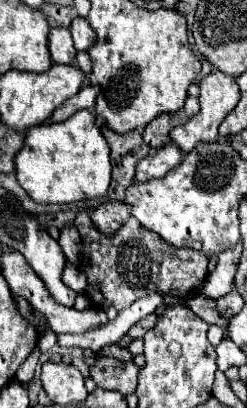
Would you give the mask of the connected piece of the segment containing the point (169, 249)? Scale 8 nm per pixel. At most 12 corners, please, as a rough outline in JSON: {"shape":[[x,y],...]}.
{"shape":[[88,212],[86,294],[122,310],[148,292],[182,298],[206,280],[202,252],[130,218],[114,238]]}

